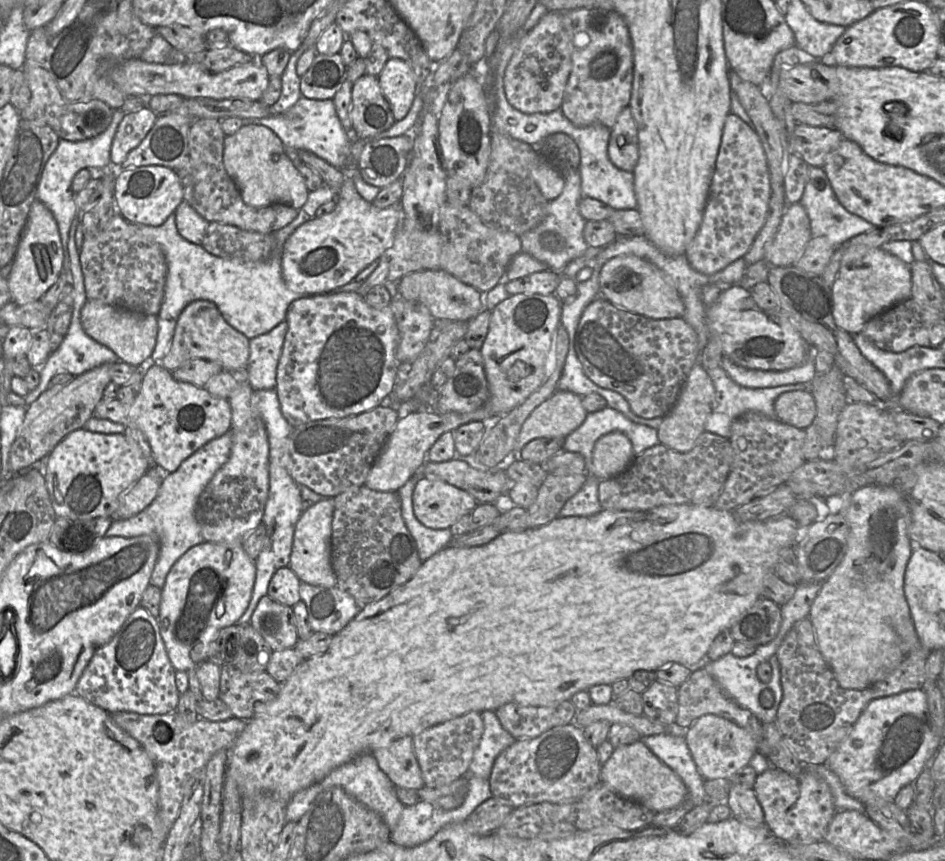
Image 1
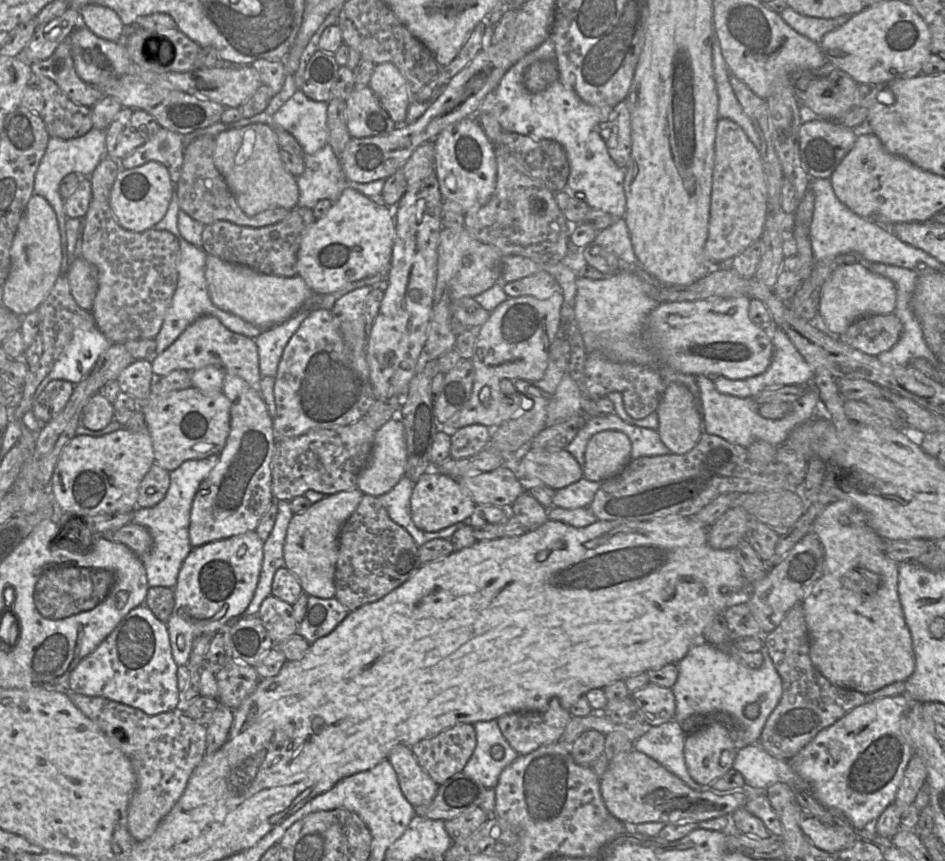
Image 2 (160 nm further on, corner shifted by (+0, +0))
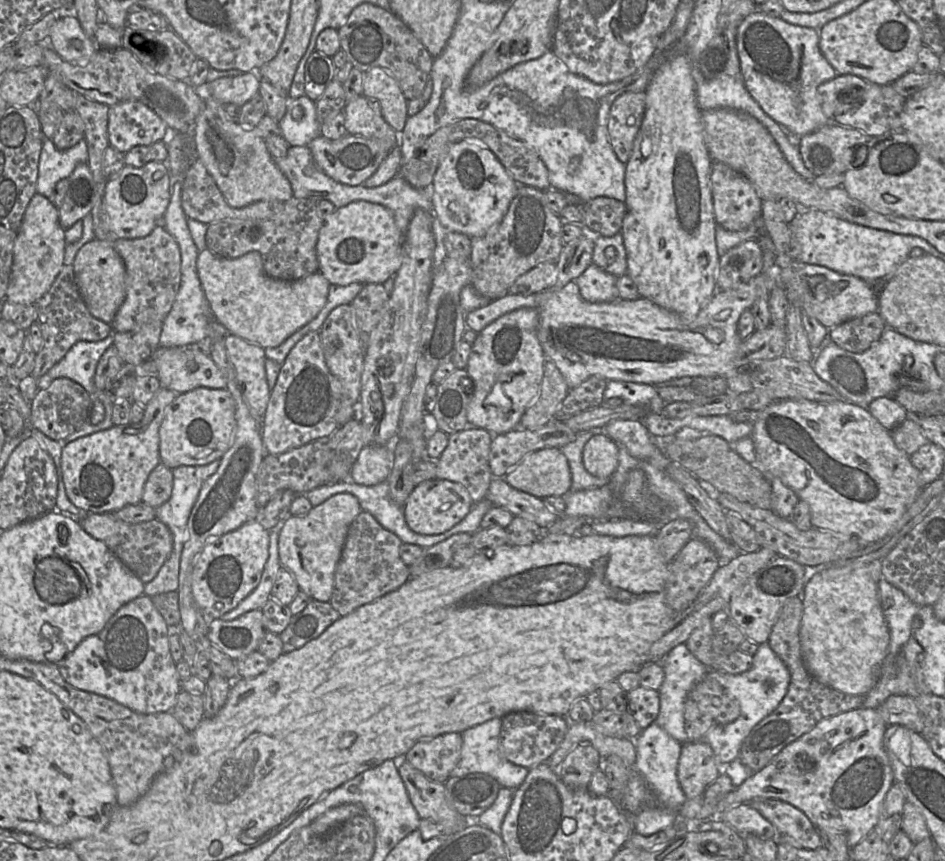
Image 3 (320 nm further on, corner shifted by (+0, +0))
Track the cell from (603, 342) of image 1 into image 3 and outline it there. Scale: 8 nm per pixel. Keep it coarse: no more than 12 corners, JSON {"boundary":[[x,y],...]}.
{"boundary":[[592,376],[571,389],[555,419],[601,406],[607,383]]}

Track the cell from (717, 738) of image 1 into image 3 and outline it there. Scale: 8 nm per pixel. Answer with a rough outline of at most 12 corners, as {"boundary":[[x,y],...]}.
{"boundary":[[682,744],[677,778],[701,799],[722,772],[709,744]]}

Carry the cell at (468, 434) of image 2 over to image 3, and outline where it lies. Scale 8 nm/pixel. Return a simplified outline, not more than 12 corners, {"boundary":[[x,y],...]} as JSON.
{"boundary":[[467,425],[449,435],[437,479],[462,484],[474,504],[493,475],[493,435]]}

